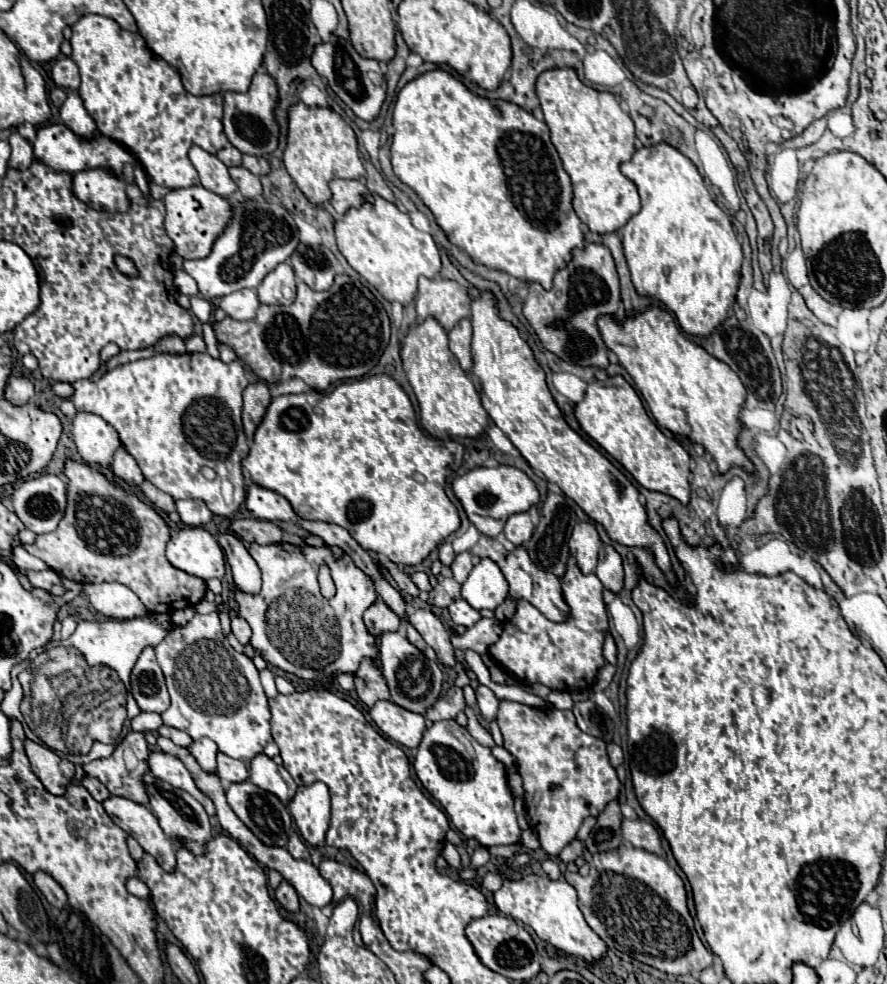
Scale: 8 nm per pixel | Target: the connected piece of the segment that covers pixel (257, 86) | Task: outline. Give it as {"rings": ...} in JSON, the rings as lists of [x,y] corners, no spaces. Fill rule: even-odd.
{"rings":[[[256,72],[250,84],[250,90],[244,94],[226,92],[224,94],[224,132],[234,148],[242,154],[268,156],[278,148],[280,126],[274,116],[274,108],[278,104],[278,88],[274,78],[266,72]]]}

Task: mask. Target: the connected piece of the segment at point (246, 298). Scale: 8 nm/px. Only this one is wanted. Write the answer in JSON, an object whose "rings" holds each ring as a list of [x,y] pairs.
{"rings":[[[244,288],[244,290],[238,290],[238,292],[232,292],[224,298],[220,298],[220,304],[218,304],[230,318],[234,320],[240,320],[240,322],[246,322],[250,318],[254,318],[258,306],[260,306],[260,300],[256,296],[254,290],[250,288]]]}

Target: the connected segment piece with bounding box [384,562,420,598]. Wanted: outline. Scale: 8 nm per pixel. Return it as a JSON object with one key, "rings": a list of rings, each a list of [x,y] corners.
{"rings":[[[384,562],[384,566],[390,570],[390,574],[392,574],[392,578],[394,578],[394,582],[396,582],[396,586],[398,586],[400,592],[404,592],[404,594],[408,594],[408,596],[412,596],[412,598],[416,598],[416,596],[420,594],[420,590],[416,588],[416,584],[414,584],[404,572],[400,572],[400,568],[398,568],[396,564]]]}

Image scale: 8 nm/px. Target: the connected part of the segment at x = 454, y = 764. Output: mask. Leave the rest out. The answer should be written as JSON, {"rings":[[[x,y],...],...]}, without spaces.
{"rings":[[[444,720],[444,722],[434,722],[432,728],[426,730],[418,754],[414,760],[414,770],[422,786],[444,806],[448,812],[452,824],[458,828],[460,834],[466,838],[474,838],[480,842],[480,846],[490,848],[490,846],[500,846],[500,844],[516,844],[520,838],[520,826],[516,822],[514,814],[514,796],[508,788],[504,764],[498,762],[490,748],[478,744],[466,728],[456,724],[456,720]]]}

